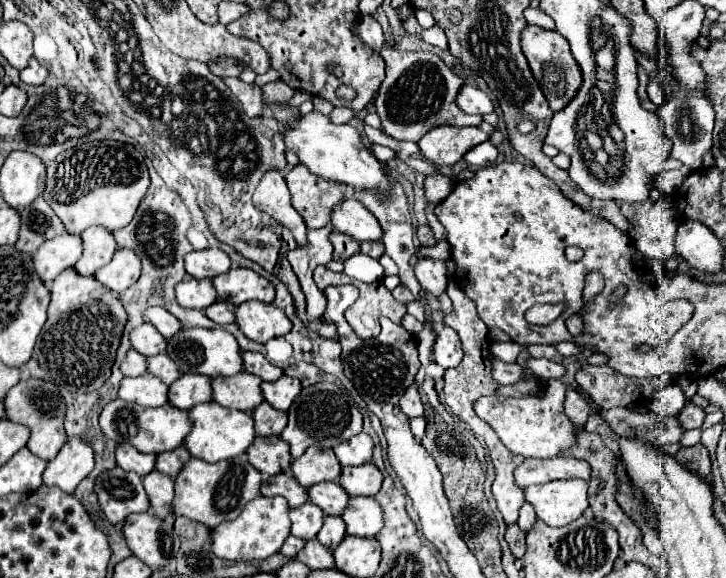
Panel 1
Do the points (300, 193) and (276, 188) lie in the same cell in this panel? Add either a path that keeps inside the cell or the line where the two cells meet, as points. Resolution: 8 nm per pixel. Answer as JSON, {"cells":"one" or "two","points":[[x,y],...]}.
{"cells":"two","points":[[284,176],[291,195],[291,206],[295,208],[295,210],[299,213],[299,216],[303,218],[303,222],[305,223],[305,226],[308,229]]}

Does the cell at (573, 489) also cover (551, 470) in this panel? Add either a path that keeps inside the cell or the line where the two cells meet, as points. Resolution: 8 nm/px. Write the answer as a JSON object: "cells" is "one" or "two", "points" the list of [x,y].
{"cells":"two","points":[[523,489],[531,487],[532,485],[546,484],[547,482],[554,482],[555,480],[562,479],[583,479],[588,481]]}

